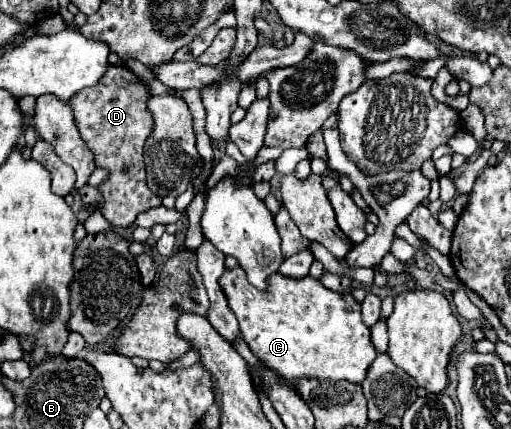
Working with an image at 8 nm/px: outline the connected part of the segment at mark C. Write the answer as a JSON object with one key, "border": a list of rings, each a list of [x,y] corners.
{"border":[[[226,268],[220,278],[220,288],[228,300],[228,308],[236,314],[238,324],[242,328],[242,338],[254,356],[266,366],[268,370],[276,372],[286,380],[294,378],[328,378],[328,380],[348,380],[348,382],[362,382],[368,366],[378,356],[374,346],[370,344],[370,330],[362,322],[360,304],[348,292],[334,292],[322,286],[320,280],[306,276],[306,278],[288,278],[282,274],[270,274],[268,290],[256,290],[244,276],[240,268]]]}

